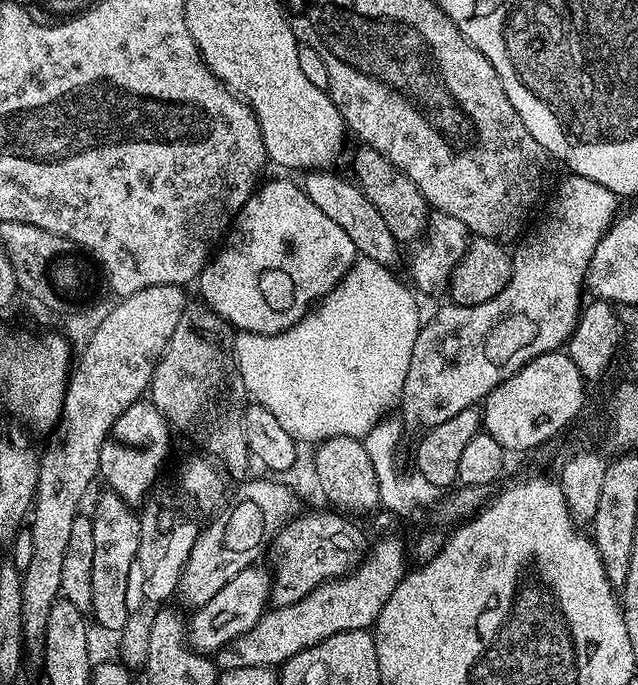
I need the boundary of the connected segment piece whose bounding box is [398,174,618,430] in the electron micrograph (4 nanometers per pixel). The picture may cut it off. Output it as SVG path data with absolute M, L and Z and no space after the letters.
M575 174L565 177L548 204L544 221L515 245L517 248L511 253L512 277L504 281L501 292L482 305L445 303L445 308L438 309L429 320L427 317L423 321L414 342L414 354L410 354L410 370L406 370L404 393L398 401L399 415L409 429L433 428L446 422L446 418L454 418L454 414L479 405L490 390L494 390L494 386L506 382L506 378L522 370L526 362L538 358L538 354L557 351L572 335L576 319L580 317L580 295L586 292L590 258L594 258L598 242L617 219L618 197L615 192L602 186L602 182Z

